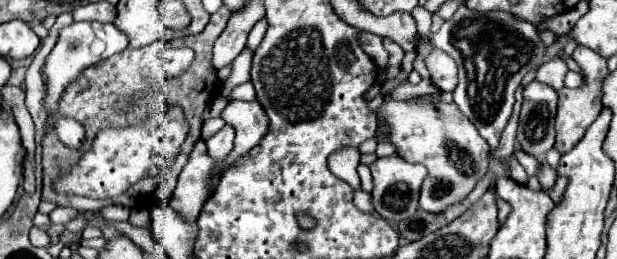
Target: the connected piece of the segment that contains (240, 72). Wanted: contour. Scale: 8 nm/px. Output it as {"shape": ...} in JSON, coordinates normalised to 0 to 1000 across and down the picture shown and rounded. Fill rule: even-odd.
{"shape":[[[395,189],[395,197],[386,212],[386,228],[376,243],[376,282],[373,282],[370,305],[360,320],[360,351],[357,351],[360,375],[366,375],[370,390],[376,390],[376,375],[373,375],[376,344],[379,344],[382,328],[395,320],[395,313],[405,313],[405,290],[402,290],[405,251],[408,251],[408,205]]]}

